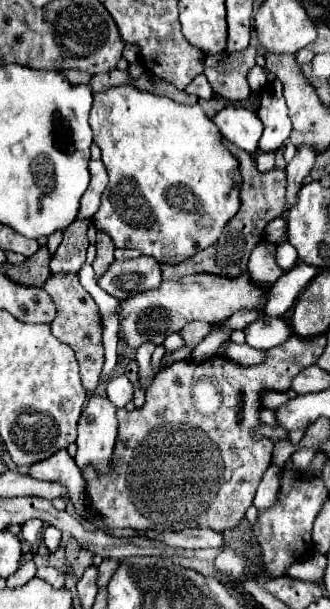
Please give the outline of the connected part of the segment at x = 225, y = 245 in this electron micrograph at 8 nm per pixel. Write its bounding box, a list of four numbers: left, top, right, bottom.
[165,138,285,280]

